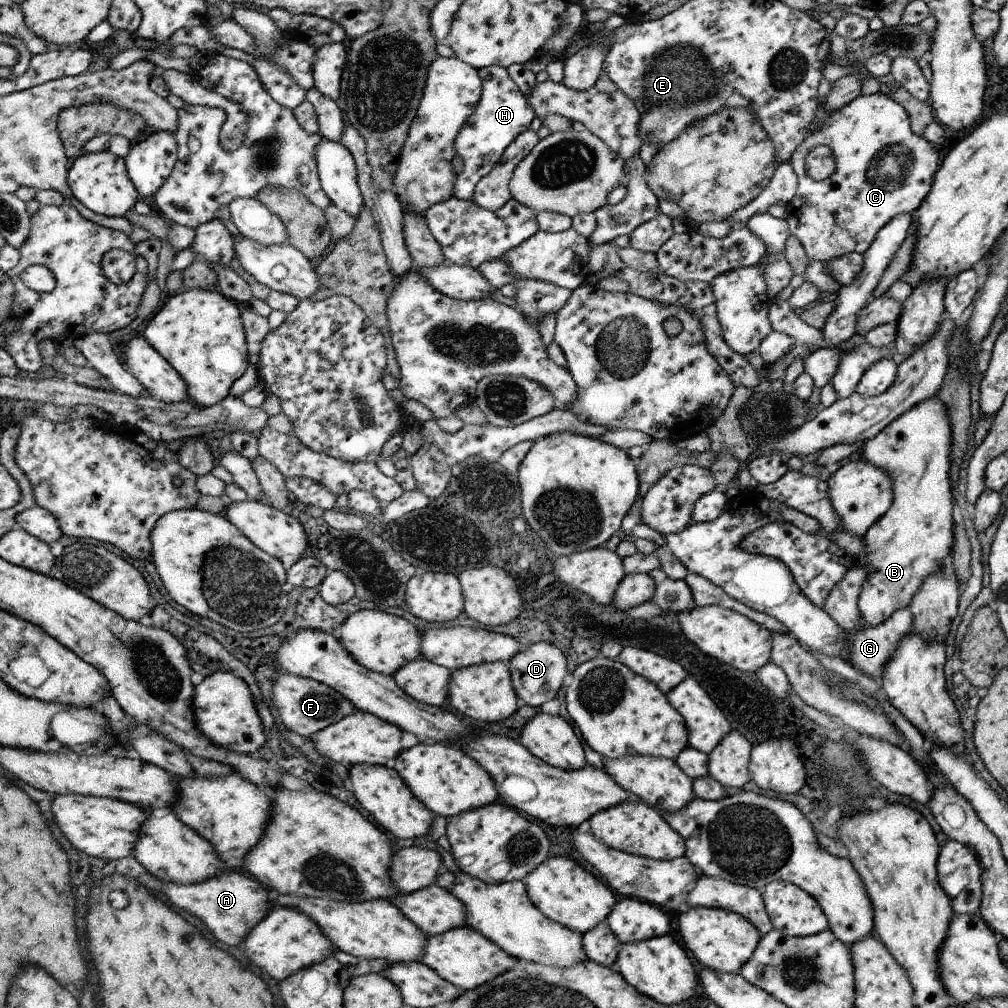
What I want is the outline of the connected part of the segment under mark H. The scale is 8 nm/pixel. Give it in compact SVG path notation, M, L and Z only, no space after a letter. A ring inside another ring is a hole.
M491 65L477 70L481 80L481 100L476 104L464 126L460 128L454 150L463 160L463 170L457 174L452 196L458 200L471 200L476 184L484 178L504 154L504 150L520 135L530 128L535 118L532 106L520 88L509 78L506 69Z

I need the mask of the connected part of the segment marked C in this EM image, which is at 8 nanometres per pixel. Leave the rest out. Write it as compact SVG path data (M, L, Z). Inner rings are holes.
M886 91L860 95L839 109L834 109L823 125L802 141L789 160L798 175L799 185L790 203L785 221L791 234L802 244L807 257L825 263L842 258L845 254L863 255L874 242L877 232L898 215L911 214L917 210L930 192L936 171L941 164L940 154L924 136L914 134L906 109ZM828 145L835 156L836 170L823 181L807 175L806 153L815 146Z

